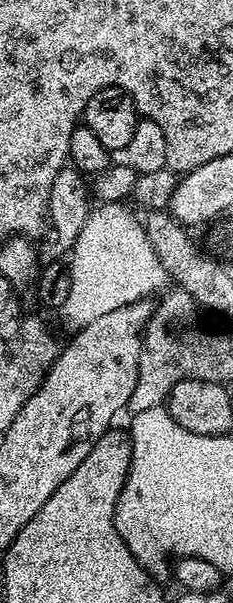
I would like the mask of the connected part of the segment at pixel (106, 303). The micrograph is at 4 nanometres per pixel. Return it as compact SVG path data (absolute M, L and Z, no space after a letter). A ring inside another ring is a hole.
M100 203L91 213L91 217L85 222L81 234L75 239L75 246L69 253L69 294L61 307L63 324L70 330L78 330L89 326L96 318L101 318L110 311L120 309L121 306L129 306L129 302L148 299L151 293L162 286L165 273L161 262L157 262L155 251L143 235L140 221L131 217L131 212L122 203Z

